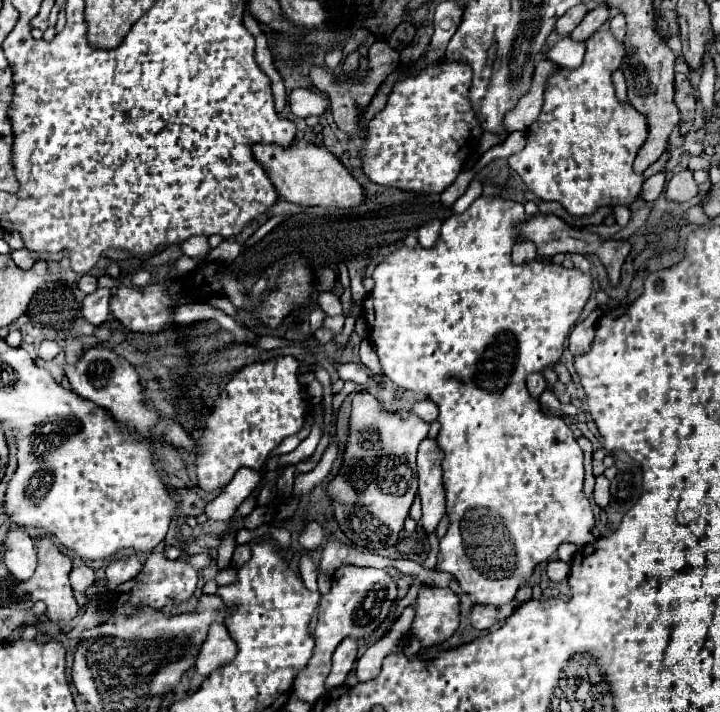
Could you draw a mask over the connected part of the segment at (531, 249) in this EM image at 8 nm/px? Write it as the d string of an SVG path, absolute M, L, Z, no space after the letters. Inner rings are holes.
M518 241L518 243L514 243L512 259L514 259L514 263L518 263L518 265L536 259L536 247L534 247L534 243L532 243L532 241Z

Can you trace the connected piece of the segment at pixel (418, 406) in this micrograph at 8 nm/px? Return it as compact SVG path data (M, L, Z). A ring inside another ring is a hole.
M422 399L422 401L416 401L412 405L410 413L422 417L422 421L426 421L426 423L432 423L438 417L438 407L430 399Z

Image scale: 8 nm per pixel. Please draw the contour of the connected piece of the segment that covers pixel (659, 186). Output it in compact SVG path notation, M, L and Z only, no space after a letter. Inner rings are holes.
M657 173L651 176L644 181L638 198L646 199L646 201L654 201L654 199L658 199L664 190L665 184L665 173Z

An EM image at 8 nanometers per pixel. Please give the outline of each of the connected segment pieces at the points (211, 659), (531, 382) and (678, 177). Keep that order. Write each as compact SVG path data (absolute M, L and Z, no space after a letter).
M210 625L208 637L196 661L196 671L206 677L222 665L230 663L236 657L236 653L238 645L234 645L234 639L228 635L228 629L224 625Z
M532 373L532 375L526 379L526 385L528 385L528 393L530 393L534 399L538 399L538 397L544 393L544 389L548 387L548 383L546 383L546 379L544 379L542 373Z
M688 169L676 173L666 185L666 201L684 203L684 201L690 201L694 195L698 195L698 185L692 177L692 171Z

